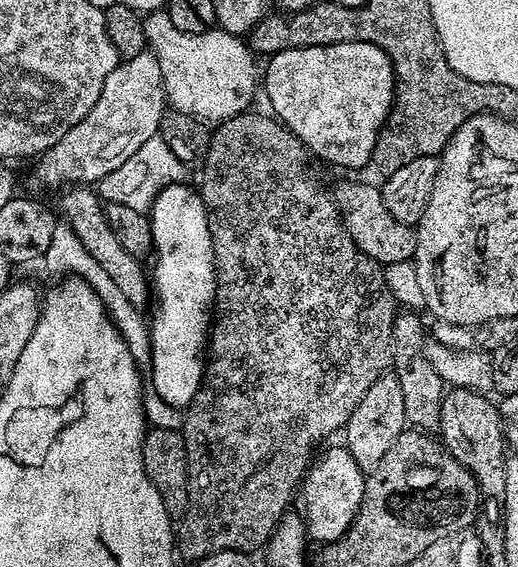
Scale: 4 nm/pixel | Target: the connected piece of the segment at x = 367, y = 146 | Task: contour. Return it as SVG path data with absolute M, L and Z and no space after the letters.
M333 43L327 47L289 47L269 56L264 75L269 110L311 156L319 155L334 167L362 167L374 157L374 146L394 106L394 64L371 43Z

